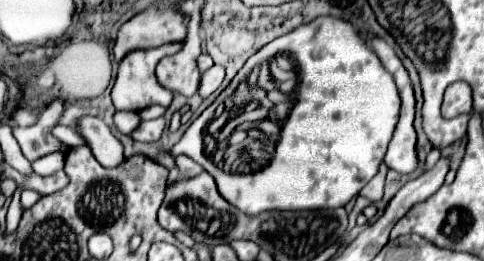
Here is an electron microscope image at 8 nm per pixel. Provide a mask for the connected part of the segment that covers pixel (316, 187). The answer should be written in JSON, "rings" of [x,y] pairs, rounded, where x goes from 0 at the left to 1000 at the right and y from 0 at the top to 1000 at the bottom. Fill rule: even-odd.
{"rings":[[[657,61],[632,92],[620,92],[603,123],[554,161],[554,176],[541,176],[525,215],[517,215],[508,245],[492,268],[488,299],[475,314],[475,330],[455,360],[455,375],[388,483],[372,544],[355,567],[355,590],[360,602],[380,590],[401,621],[409,621],[430,667],[442,674],[450,736],[463,751],[463,766],[471,766],[479,789],[496,797],[500,812],[512,812],[512,828],[550,805],[702,797],[715,789],[715,774],[727,766],[748,728],[748,713],[781,659],[781,636],[793,613],[793,582],[826,452],[826,398],[831,398],[826,360],[810,284],[798,276],[785,222],[756,176],[756,153],[744,138],[744,123],[719,77],[707,77],[698,61]],[[587,192],[603,199],[616,238],[620,322],[616,322],[616,383],[587,467],[562,621],[525,667],[467,667],[421,590],[421,552],[417,552],[421,490],[430,460],[442,444],[450,398],[459,398],[471,375],[471,360],[488,345],[496,307],[521,276],[521,253],[533,253],[541,230],[554,230],[554,215],[570,215],[574,199]]]}

